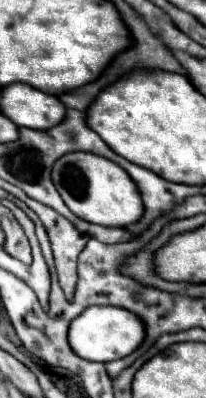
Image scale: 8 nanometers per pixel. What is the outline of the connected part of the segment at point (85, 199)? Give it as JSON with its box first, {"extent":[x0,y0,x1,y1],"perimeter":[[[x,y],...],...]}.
{"extent":[52,152,144,228],"perimeter":[[[70,152],[58,158],[52,166],[52,182],[64,204],[86,222],[122,228],[140,220],[144,212],[138,188],[130,176],[118,164],[90,152]]]}

